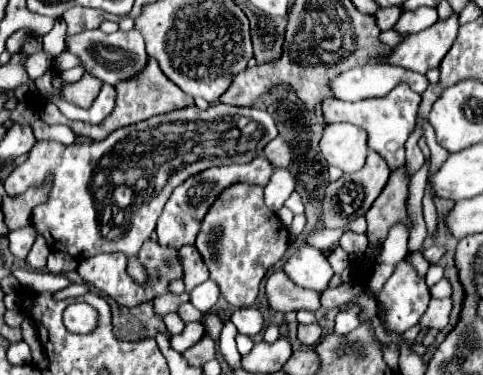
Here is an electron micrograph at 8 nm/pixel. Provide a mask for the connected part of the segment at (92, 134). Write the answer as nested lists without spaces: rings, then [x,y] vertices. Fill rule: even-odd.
[[[153,57],[147,59],[147,65],[143,67],[143,71],[131,79],[125,79],[125,81],[119,81],[115,85],[117,89],[117,105],[111,113],[111,117],[99,125],[87,125],[87,123],[81,123],[81,121],[71,121],[71,119],[65,119],[63,113],[55,107],[53,103],[53,123],[63,123],[63,125],[69,125],[73,129],[73,125],[79,125],[79,129],[75,127],[73,133],[79,135],[79,137],[87,137],[91,141],[101,141],[103,137],[107,137],[111,131],[119,129],[119,127],[127,127],[127,125],[135,125],[143,119],[149,119],[153,115],[161,115],[161,113],[169,113],[169,111],[175,111],[175,109],[183,109],[183,107],[189,107],[193,105],[193,99],[187,97],[173,81],[169,81],[163,71],[159,69],[157,61]]]

